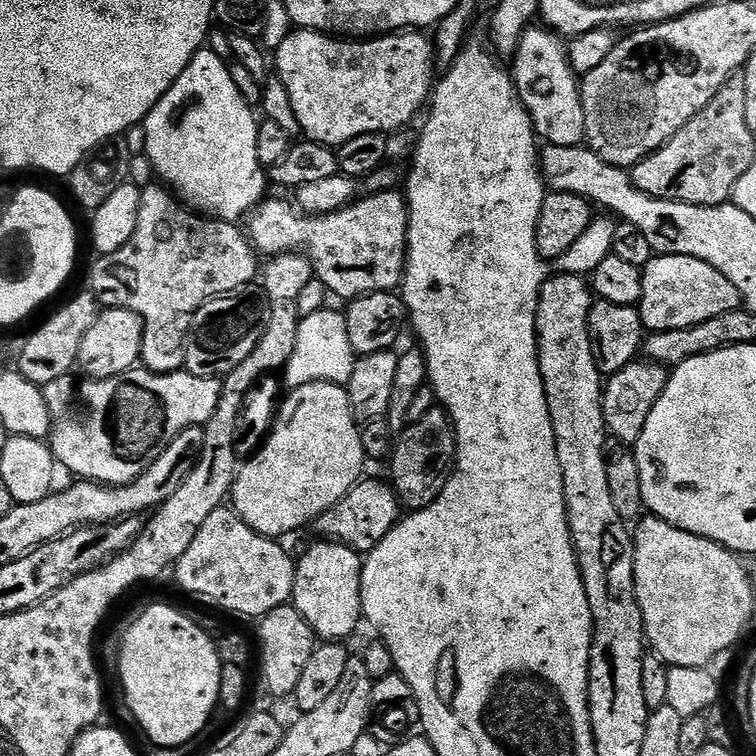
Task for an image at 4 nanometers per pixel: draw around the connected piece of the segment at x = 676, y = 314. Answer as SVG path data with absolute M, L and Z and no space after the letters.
M656 254L642 271L642 298L638 307L649 333L698 326L698 322L706 322L718 314L726 314L726 310L741 307L742 301L734 282L730 282L726 274L714 270L714 266L693 256Z

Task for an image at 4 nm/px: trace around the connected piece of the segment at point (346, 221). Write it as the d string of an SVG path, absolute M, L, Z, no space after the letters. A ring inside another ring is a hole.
M396 190L373 192L365 195L365 200L357 199L347 208L323 214L305 214L291 199L268 198L252 209L246 235L257 253L264 255L265 252L268 258L280 256L283 252L306 254L312 261L315 279L335 293L342 294L349 302L375 292L396 292L403 285L404 265L408 262L408 201L398 193Z

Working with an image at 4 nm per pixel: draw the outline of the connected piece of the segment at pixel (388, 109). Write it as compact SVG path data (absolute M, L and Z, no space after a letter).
M292 30L274 49L274 72L280 77L282 86L286 86L286 94L290 94L301 133L319 144L339 146L350 142L350 138L358 138L358 134L393 134L406 127L420 111L425 111L438 76L433 41L424 36L427 35L420 30L401 30L368 39Z

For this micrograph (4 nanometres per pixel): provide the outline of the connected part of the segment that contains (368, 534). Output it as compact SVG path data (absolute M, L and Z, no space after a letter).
M361 479L356 483L344 497L334 505L330 510L323 512L319 518L314 521L317 537L325 541L336 541L345 544L347 548L353 548L354 551L361 554L367 554L390 534L392 527L402 518L402 505L392 490L391 483L380 480Z

